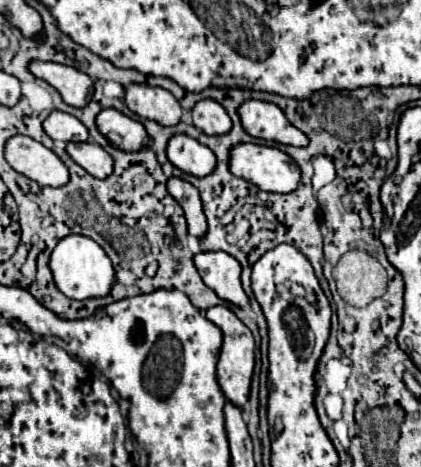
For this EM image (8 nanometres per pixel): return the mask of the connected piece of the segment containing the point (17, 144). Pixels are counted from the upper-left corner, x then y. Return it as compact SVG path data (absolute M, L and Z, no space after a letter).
M15 135L5 143L5 159L17 173L37 181L41 187L61 187L69 181L63 161L27 135Z

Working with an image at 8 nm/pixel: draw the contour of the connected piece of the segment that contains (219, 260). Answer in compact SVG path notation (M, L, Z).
M205 251L193 257L195 267L203 279L203 283L213 289L221 299L231 301L233 305L245 307L249 297L241 287L241 265L235 257L225 251Z

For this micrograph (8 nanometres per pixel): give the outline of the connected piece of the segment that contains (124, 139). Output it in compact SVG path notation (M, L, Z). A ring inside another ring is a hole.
M103 109L97 115L97 129L117 149L139 151L147 143L145 127L117 109Z

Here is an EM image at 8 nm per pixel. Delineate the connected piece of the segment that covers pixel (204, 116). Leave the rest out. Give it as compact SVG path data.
M213 99L197 101L191 109L191 121L197 129L201 129L207 135L221 135L221 133L229 131L229 127L231 127L229 115Z

